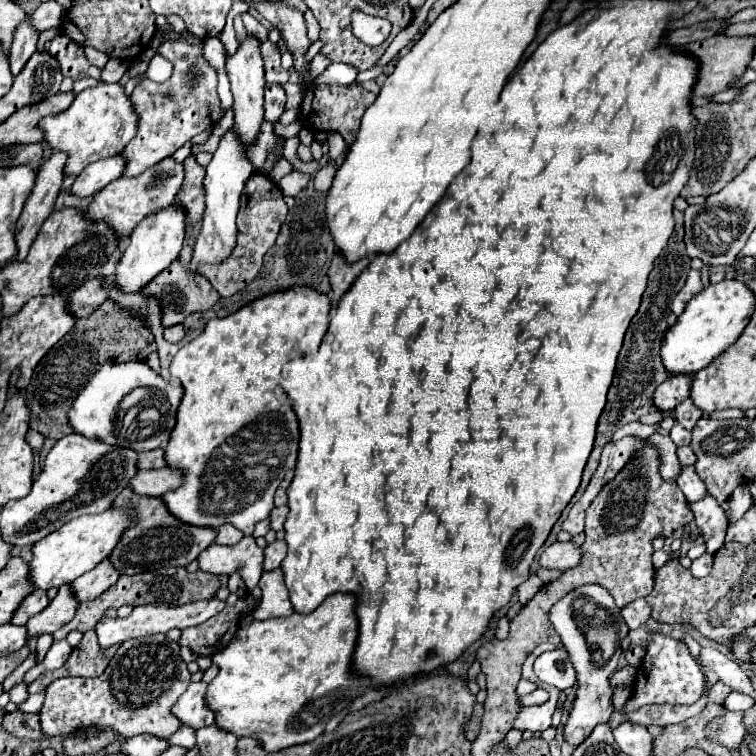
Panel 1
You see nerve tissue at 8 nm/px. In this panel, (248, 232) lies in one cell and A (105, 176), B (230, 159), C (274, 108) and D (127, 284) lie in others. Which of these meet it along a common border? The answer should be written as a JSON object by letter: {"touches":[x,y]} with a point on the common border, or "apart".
{"A":"apart","B":{"touches":[236,228]},"C":"apart","D":"apart"}

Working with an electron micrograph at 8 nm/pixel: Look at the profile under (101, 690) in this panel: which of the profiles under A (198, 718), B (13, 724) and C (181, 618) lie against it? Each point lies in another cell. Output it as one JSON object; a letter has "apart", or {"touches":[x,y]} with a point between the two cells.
{"A":{"touches":[175,703]},"B":{"touches":[40,726]},"C":{"touches":[142,636]}}

